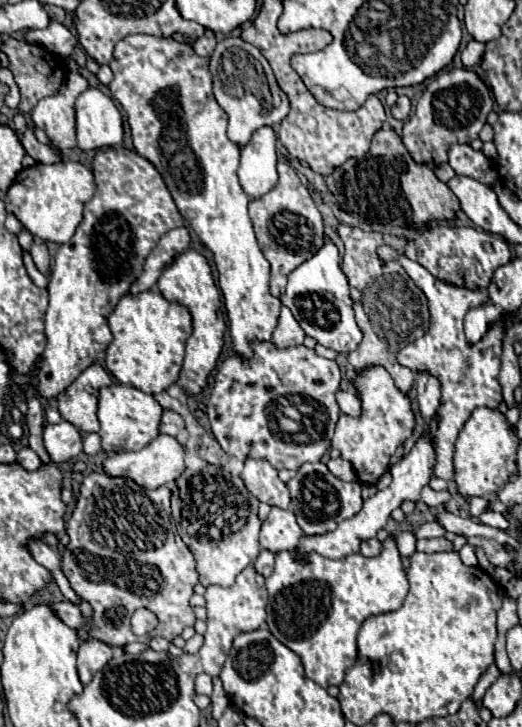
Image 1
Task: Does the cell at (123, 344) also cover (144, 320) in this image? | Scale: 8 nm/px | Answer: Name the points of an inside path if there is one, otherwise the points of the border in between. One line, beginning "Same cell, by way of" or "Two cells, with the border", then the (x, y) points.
Same cell, by way of (130, 336)

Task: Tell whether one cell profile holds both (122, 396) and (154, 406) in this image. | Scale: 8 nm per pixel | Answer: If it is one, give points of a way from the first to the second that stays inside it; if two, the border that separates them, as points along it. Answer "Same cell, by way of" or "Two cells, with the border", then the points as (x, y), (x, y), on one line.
Same cell, by way of (139, 405)

